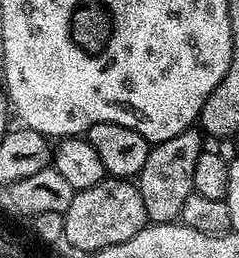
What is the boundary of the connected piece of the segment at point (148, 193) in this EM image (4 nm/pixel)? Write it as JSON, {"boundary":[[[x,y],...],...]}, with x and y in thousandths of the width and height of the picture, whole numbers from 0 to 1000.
{"boundary":[[[795,500],[628,566],[615,628],[565,682],[623,864],[736,864],[753,853],[766,779],[782,779],[782,764],[812,752],[816,624],[833,624],[849,581],[841,539],[849,543],[849,523],[837,504]]]}

